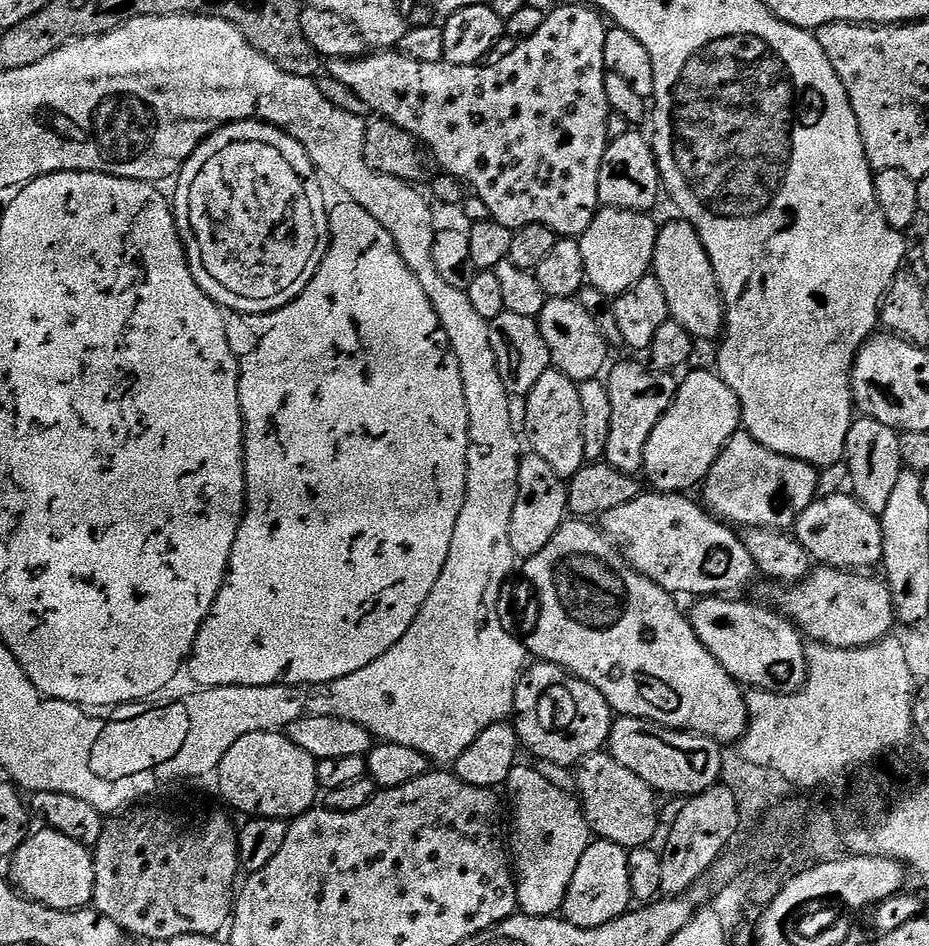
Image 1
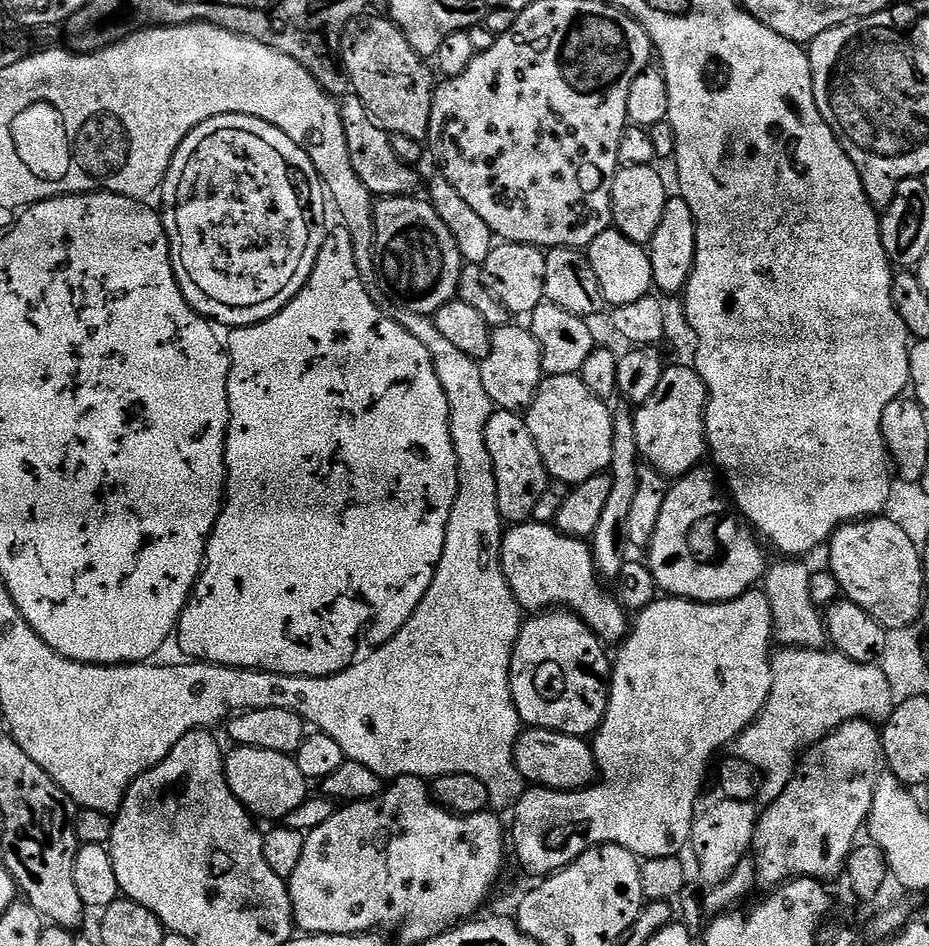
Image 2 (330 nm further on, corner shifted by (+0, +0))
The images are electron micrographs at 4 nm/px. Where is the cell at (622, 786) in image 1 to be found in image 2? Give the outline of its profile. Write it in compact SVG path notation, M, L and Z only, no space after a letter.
M545 728L521 731L516 739L516 769L532 786L543 786L557 792L583 790L597 779L596 756L591 743L578 736L567 736L561 732L547 732Z

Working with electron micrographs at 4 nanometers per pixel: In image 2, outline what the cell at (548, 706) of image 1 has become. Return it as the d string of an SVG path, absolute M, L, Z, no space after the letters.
M545 610L521 623L520 636L512 651L512 697L521 721L529 729L545 728L547 732L581 738L591 737L599 729L608 713L613 666L600 644L603 644L601 637L571 610Z

